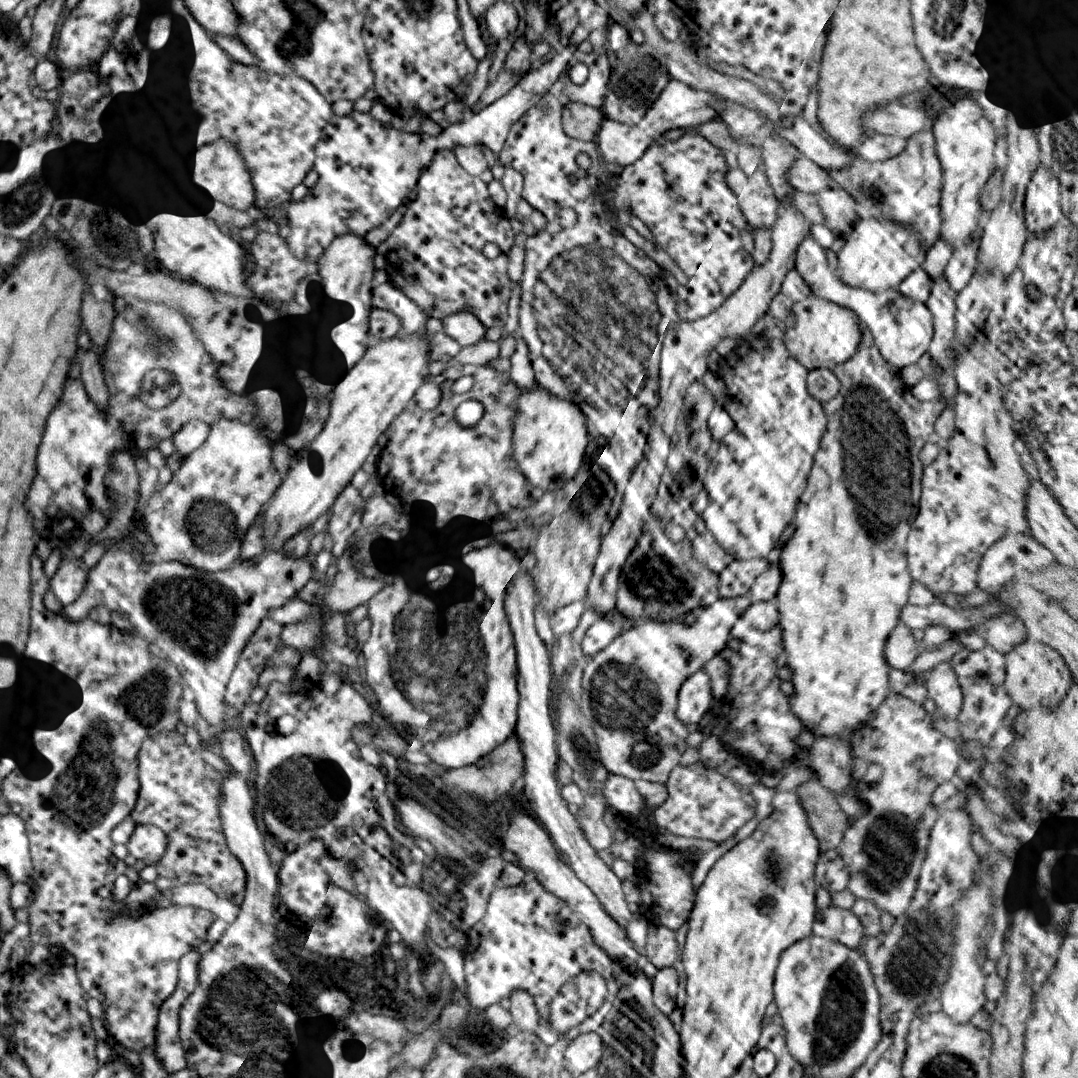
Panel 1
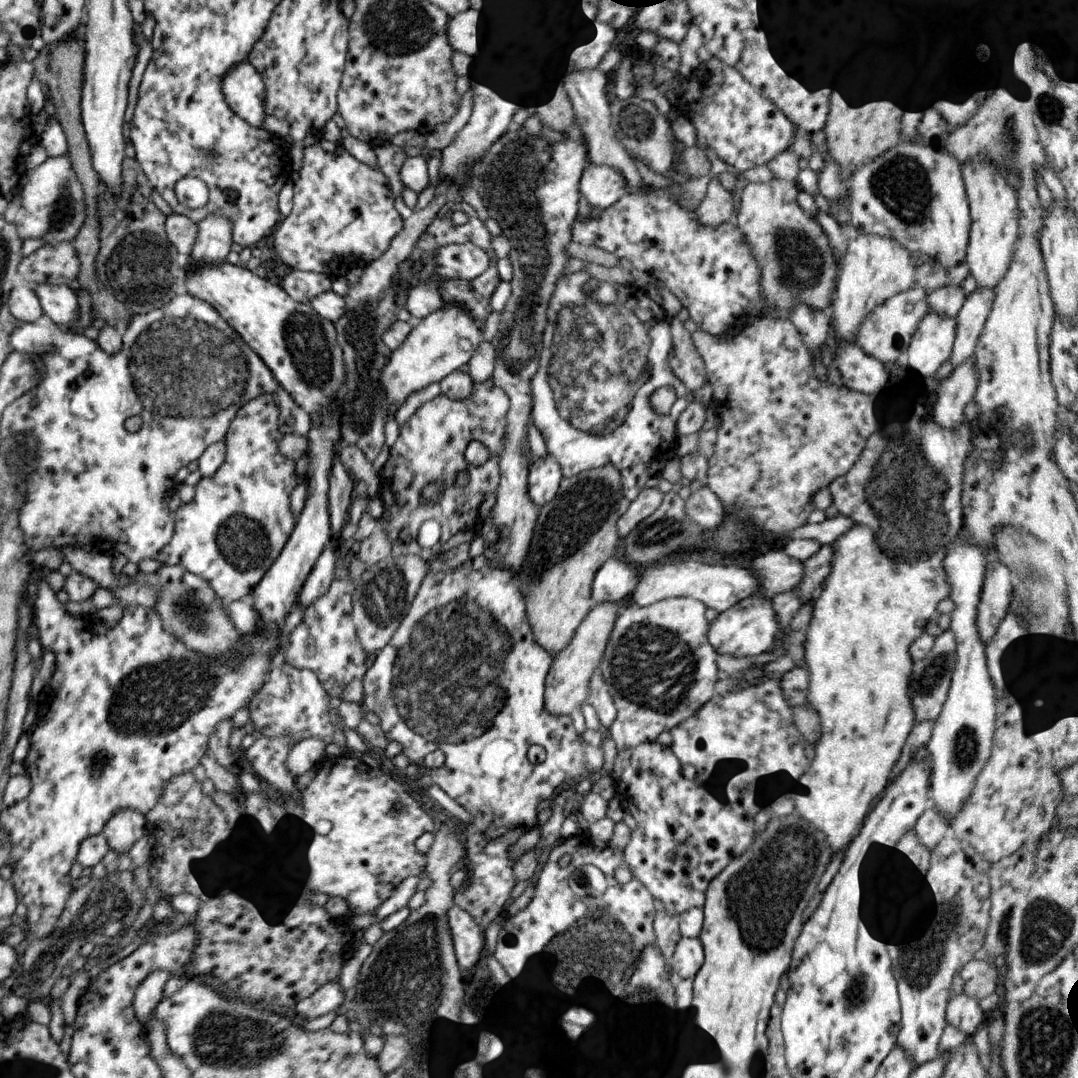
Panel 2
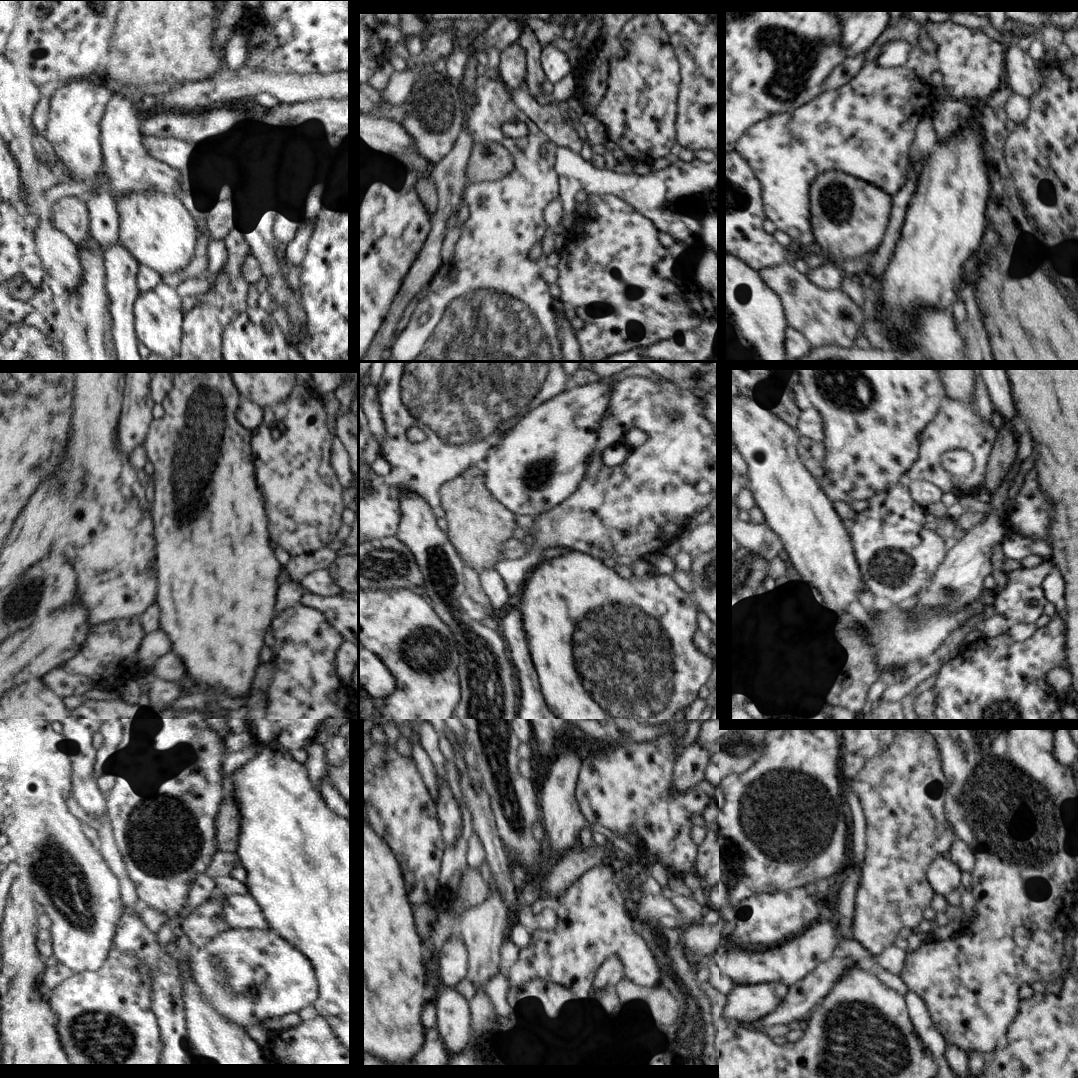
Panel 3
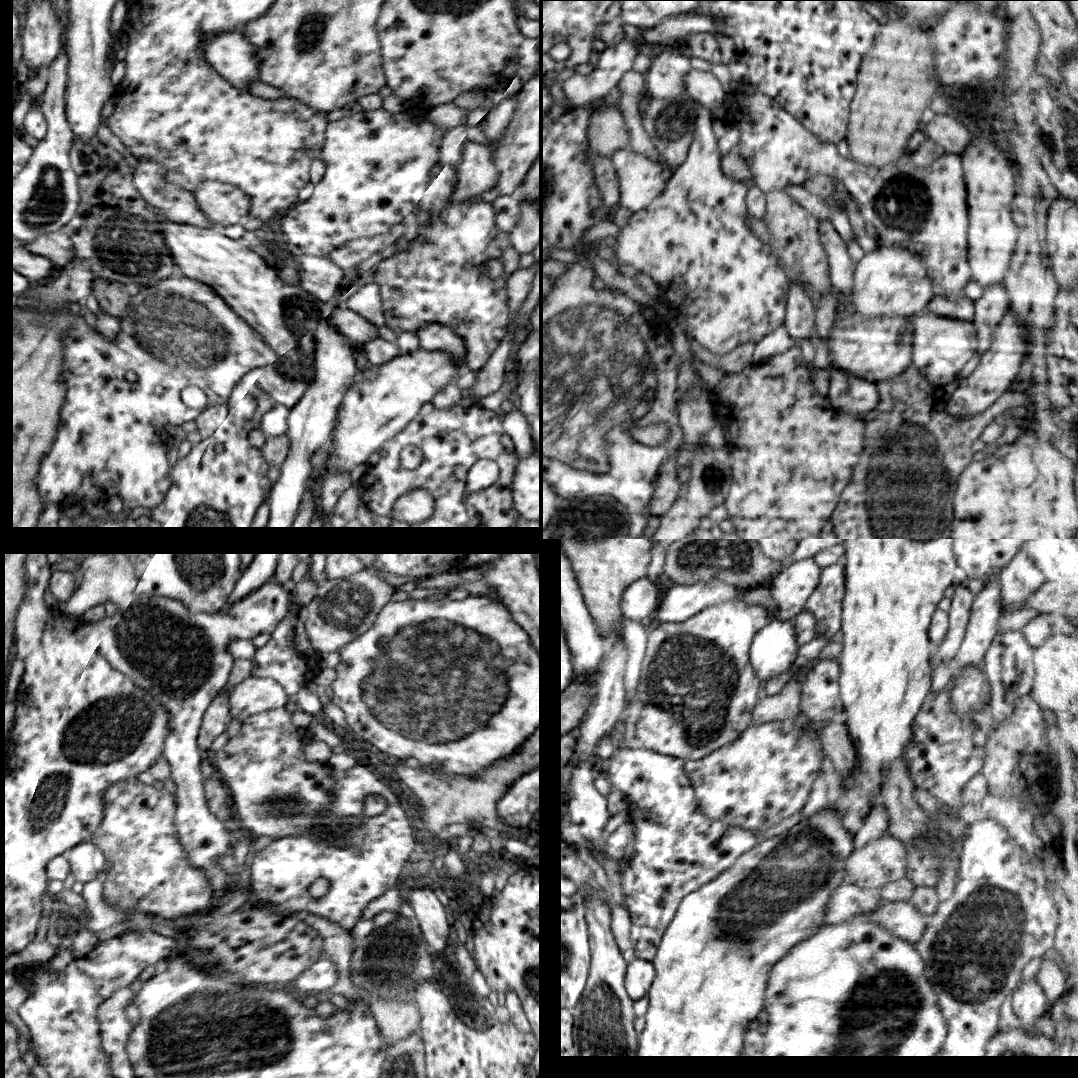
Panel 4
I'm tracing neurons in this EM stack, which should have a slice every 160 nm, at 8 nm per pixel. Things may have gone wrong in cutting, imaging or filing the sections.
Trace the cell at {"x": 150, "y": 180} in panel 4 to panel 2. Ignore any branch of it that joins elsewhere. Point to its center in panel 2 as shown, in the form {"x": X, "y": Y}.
{"x": 181, "y": 231}

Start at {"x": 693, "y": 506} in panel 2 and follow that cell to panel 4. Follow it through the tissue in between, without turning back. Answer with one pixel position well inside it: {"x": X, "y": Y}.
{"x": 775, "y": 547}

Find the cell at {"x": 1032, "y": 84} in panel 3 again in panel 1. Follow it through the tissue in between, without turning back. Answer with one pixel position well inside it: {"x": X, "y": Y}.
{"x": 45, "y": 25}

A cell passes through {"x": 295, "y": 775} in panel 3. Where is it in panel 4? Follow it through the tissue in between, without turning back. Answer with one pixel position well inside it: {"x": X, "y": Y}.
{"x": 702, "y": 970}

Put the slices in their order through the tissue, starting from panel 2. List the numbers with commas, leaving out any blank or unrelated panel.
2, 4, 1, 3

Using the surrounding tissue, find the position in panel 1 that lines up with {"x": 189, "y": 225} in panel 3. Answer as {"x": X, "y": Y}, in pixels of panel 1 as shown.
{"x": 860, "y": 226}

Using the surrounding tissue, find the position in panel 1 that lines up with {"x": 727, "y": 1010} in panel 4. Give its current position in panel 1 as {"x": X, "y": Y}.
{"x": 750, "y": 997}

